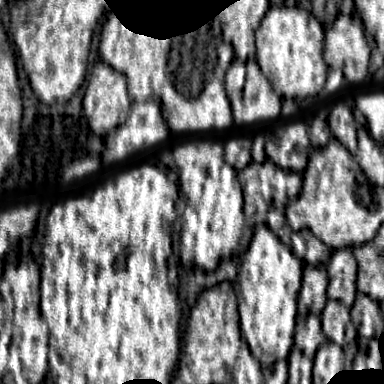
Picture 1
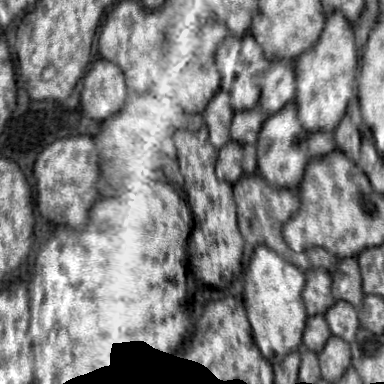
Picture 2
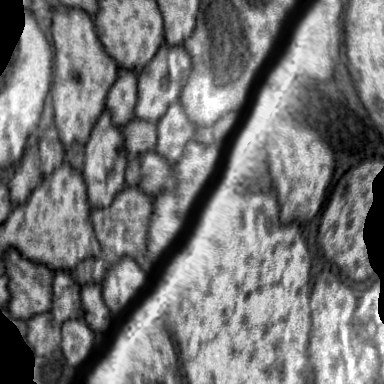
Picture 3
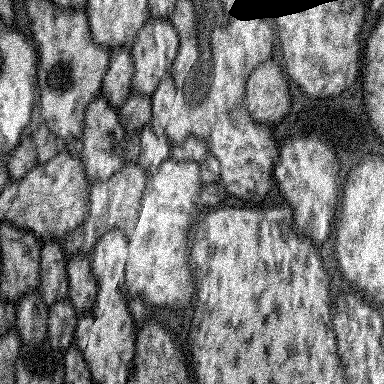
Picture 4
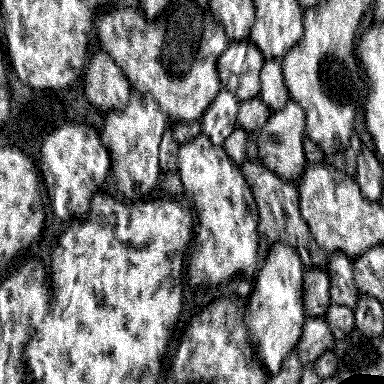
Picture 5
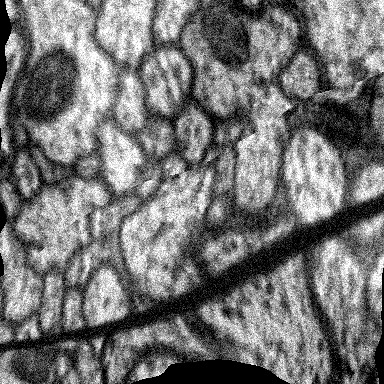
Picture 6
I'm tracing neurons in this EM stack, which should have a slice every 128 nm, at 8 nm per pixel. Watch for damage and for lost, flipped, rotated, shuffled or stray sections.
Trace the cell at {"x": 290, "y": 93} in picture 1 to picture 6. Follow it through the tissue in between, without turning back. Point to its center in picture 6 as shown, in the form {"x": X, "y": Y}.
{"x": 122, "y": 24}

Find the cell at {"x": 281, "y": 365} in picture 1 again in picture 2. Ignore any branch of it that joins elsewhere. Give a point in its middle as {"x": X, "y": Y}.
{"x": 286, "y": 377}

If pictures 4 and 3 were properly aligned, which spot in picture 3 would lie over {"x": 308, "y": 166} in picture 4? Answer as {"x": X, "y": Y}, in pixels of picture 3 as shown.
{"x": 306, "y": 155}

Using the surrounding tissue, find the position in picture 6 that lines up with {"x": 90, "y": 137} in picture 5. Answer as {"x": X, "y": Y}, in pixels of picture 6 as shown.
{"x": 298, "y": 142}

